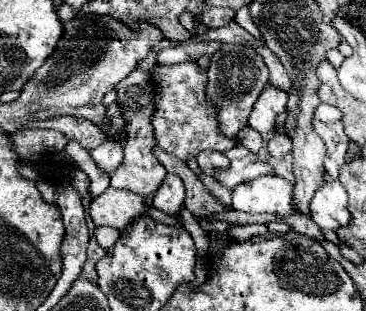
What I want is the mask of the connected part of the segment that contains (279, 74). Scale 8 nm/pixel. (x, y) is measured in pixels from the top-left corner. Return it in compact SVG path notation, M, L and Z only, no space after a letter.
M248 46L253 49L253 51L259 53L263 59L265 59L265 63L269 65L269 73L271 73L271 77L269 77L269 83L275 83L279 89L285 89L285 91L289 91L289 87L291 87L291 81L289 81L289 77L287 77L287 73L285 73L285 69L283 69L283 65L281 65L281 61L269 51L269 47L255 47Z

